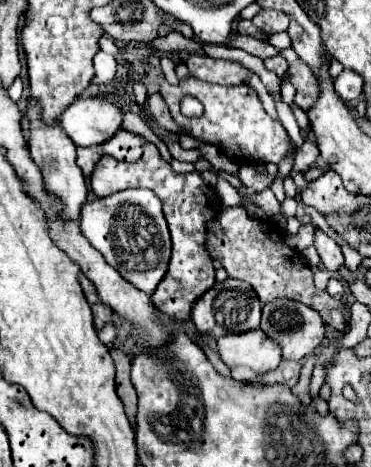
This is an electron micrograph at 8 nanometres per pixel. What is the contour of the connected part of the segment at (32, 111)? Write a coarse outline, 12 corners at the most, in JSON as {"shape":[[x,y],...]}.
{"shape":[[28,97],[30,155],[46,189],[78,221],[86,179],[60,121],[46,125]]}

